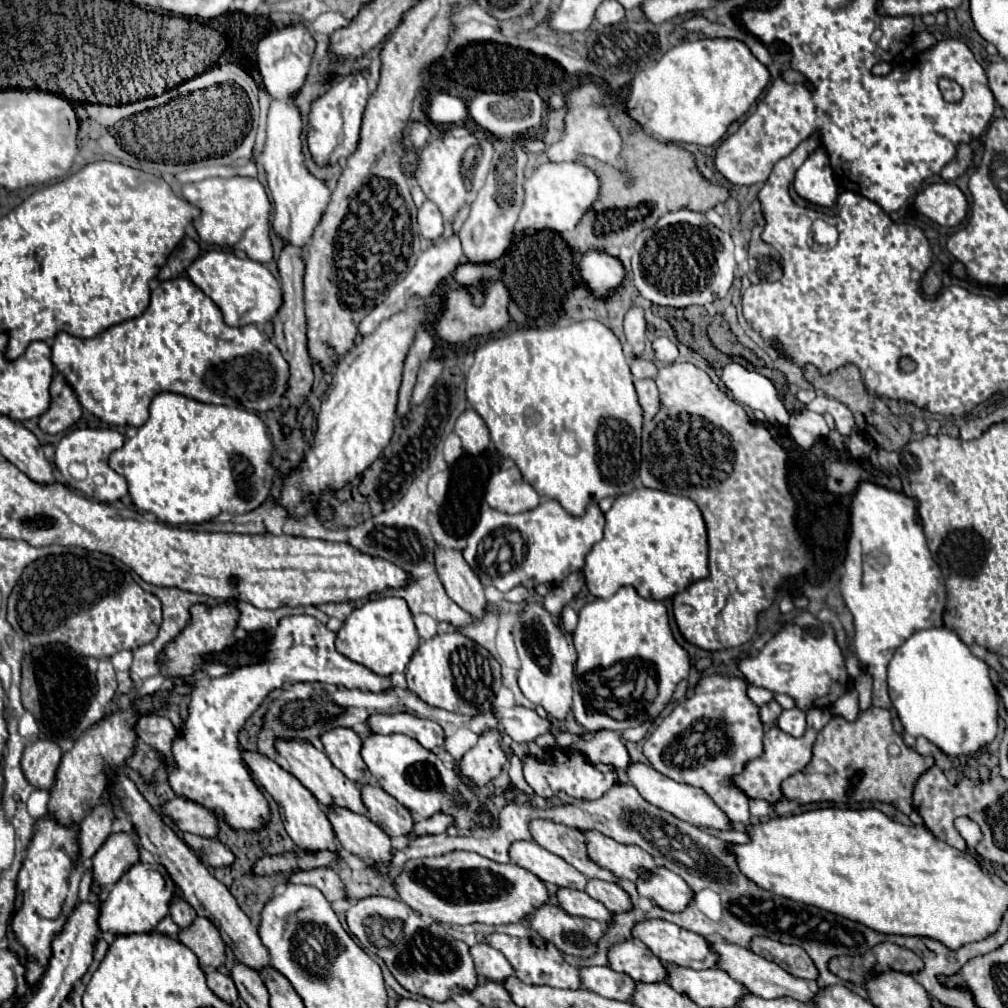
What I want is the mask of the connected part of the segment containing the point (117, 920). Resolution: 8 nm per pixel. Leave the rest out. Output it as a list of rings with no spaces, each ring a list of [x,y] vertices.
[[[136,863],[114,887],[112,893],[100,903],[98,927],[102,933],[112,935],[132,935],[132,933],[150,933],[162,917],[168,915],[168,899],[172,899],[176,885],[168,879],[168,871],[158,863]]]

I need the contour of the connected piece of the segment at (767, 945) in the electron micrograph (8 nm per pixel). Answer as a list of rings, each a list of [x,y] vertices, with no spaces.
[[[754,937],[750,941],[750,949],[768,961],[774,961],[794,977],[816,979],[816,967],[812,959],[808,959],[808,953],[802,947],[784,945],[768,937]]]

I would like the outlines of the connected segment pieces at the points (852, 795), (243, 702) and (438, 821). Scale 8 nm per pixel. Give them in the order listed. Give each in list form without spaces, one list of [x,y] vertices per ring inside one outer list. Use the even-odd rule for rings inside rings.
[[[870,707],[866,711],[860,711],[858,719],[852,723],[844,717],[832,717],[830,723],[816,737],[812,761],[800,773],[788,777],[782,783],[782,791],[788,799],[796,799],[800,803],[862,803],[878,799],[910,815],[914,783],[932,765],[934,759],[930,755],[924,757],[916,753],[894,731],[888,709]],[[892,743],[900,747],[898,755],[890,753]]]
[[[288,615],[280,619],[264,663],[240,667],[224,677],[210,679],[206,687],[194,689],[184,731],[172,743],[176,767],[166,763],[168,783],[178,797],[194,801],[212,813],[220,811],[224,823],[232,829],[260,831],[270,821],[270,805],[242,761],[238,735],[246,719],[260,707],[272,689],[282,685],[284,679],[320,681],[348,689],[368,689],[372,693],[392,689],[388,677],[380,677],[368,667],[340,655],[334,647],[334,633],[310,615]]]
[[[434,813],[432,817],[428,819],[420,819],[420,821],[414,821],[414,827],[412,827],[412,837],[424,837],[424,835],[438,835],[438,833],[444,833],[446,827],[452,823],[454,817],[446,815],[446,813]]]

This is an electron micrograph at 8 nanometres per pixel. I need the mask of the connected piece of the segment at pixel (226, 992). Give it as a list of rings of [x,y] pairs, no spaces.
[[[210,971],[206,973],[206,983],[212,989],[214,995],[218,995],[226,1003],[234,1003],[238,999],[238,991],[230,975],[224,975],[222,971]]]

